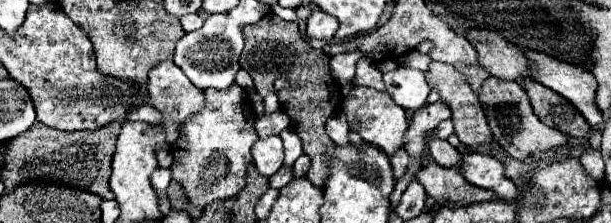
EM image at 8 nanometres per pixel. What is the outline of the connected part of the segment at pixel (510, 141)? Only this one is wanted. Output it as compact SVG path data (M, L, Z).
M497 77L485 79L481 93L479 93L479 101L487 115L493 139L515 159L525 159L531 153L559 147L559 145L565 145L565 141L567 141L567 137L561 131L543 125L535 117L527 95L517 81L505 81L505 79L497 79Z

